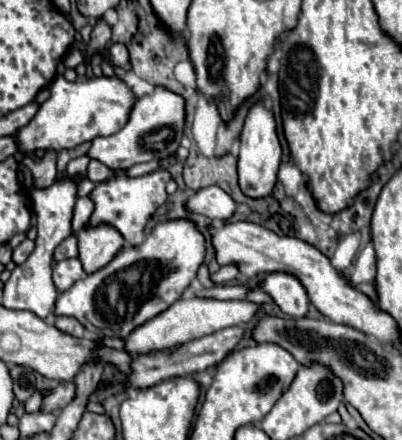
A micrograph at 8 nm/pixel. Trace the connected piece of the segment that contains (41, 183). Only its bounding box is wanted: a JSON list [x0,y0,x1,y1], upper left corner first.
[23,151,57,189]

